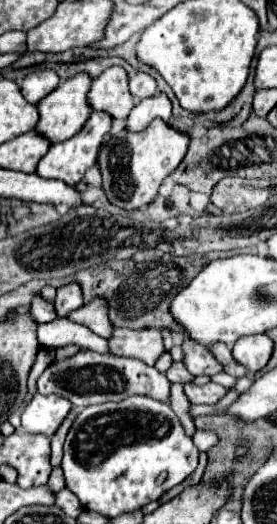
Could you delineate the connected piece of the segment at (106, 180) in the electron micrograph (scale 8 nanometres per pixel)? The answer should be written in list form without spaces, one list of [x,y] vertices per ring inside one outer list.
[[[154,118],[154,122],[150,122],[150,126],[146,130],[140,130],[138,134],[132,134],[126,128],[118,134],[110,134],[98,154],[102,188],[108,200],[114,206],[124,208],[128,212],[148,206],[154,200],[160,182],[168,174],[172,174],[178,168],[178,164],[184,160],[188,146],[190,146],[190,136],[182,130],[172,128],[160,118]]]

